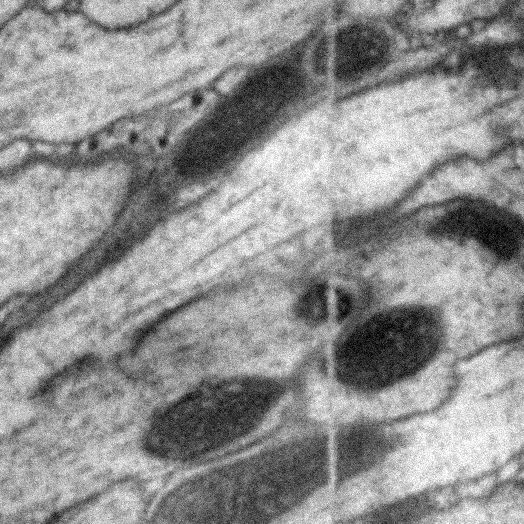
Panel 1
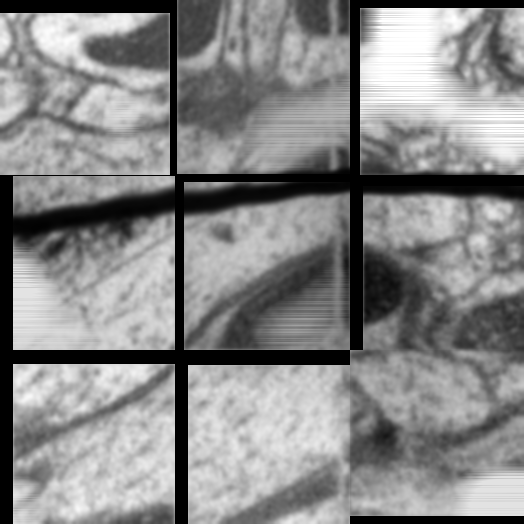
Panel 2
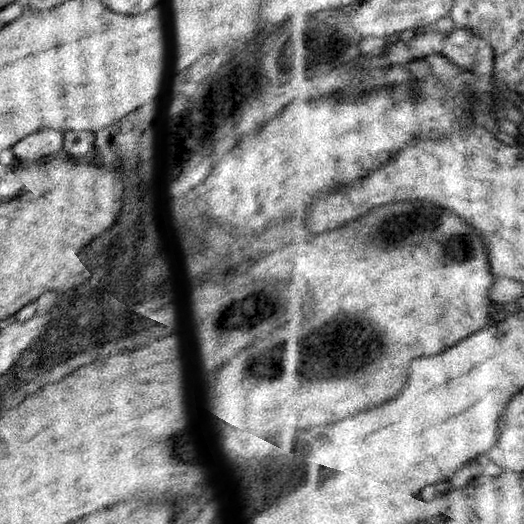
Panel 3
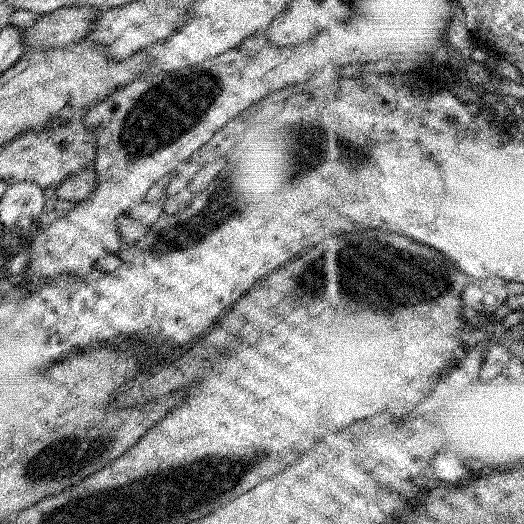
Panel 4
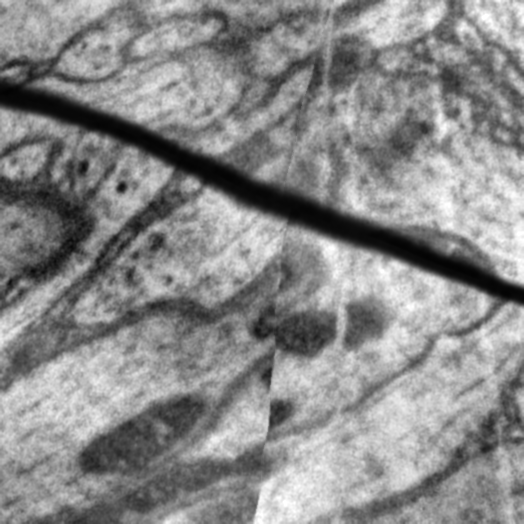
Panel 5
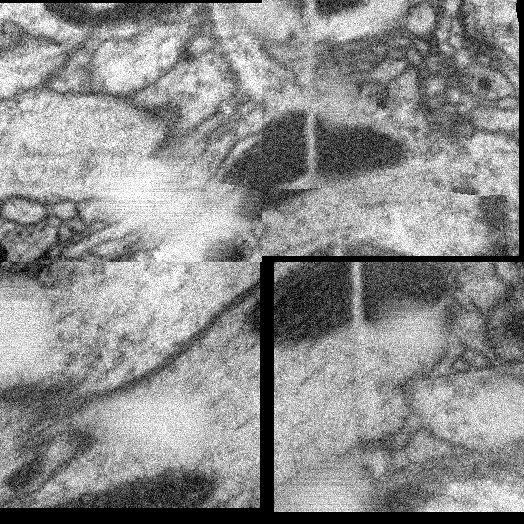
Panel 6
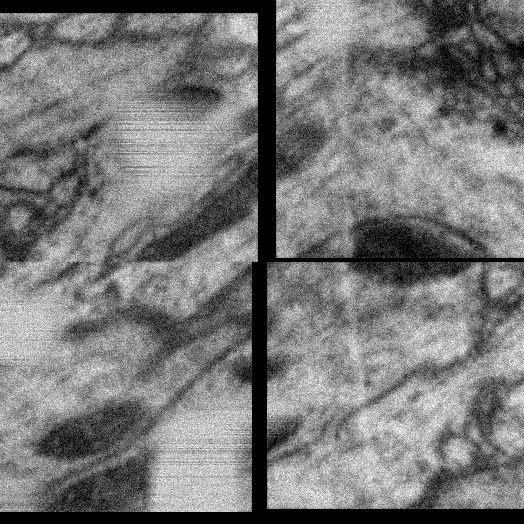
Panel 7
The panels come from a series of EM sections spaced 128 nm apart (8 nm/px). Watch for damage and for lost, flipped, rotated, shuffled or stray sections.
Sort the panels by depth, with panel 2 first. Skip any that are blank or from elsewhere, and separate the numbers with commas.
2, 6, 4, 7, 5, 3, 1

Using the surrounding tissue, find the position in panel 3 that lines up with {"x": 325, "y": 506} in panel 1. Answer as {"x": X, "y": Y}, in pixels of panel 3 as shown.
{"x": 303, "y": 519}

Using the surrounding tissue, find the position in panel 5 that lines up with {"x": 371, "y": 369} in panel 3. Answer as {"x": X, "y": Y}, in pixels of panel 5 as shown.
{"x": 411, "y": 339}

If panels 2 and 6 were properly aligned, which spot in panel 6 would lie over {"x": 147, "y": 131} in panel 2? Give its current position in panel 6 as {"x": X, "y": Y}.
{"x": 135, "y": 88}

